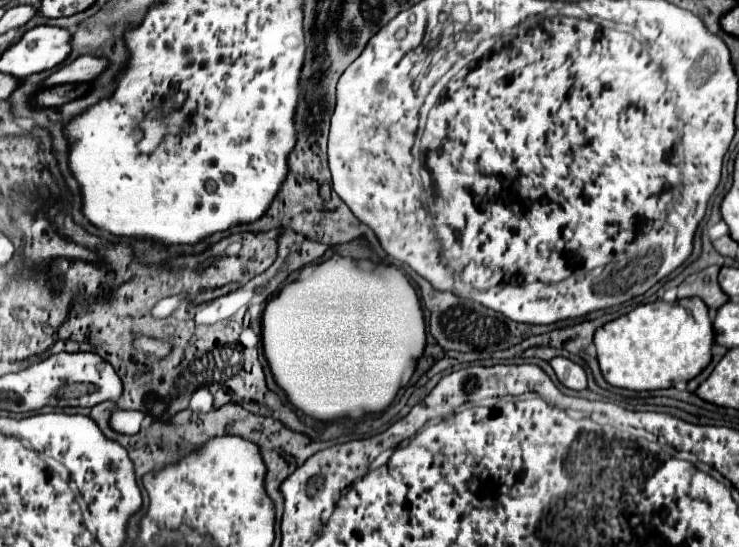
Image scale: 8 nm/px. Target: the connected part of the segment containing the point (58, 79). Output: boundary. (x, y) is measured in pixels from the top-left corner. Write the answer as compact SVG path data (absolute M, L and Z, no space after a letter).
M81 56L75 62L63 66L61 70L53 72L45 86L55 86L55 84L67 84L67 82L91 82L95 80L105 68L109 66L107 58L95 58L95 56Z

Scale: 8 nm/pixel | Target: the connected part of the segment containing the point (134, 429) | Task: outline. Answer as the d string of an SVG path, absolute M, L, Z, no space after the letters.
M113 410L109 416L109 426L119 434L137 434L141 430L143 414L137 410Z

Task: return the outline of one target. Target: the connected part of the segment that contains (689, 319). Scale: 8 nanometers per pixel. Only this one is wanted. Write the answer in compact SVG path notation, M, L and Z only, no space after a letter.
M699 298L641 304L597 328L597 360L605 382L635 392L671 388L673 382L689 382L711 362L713 326L707 306Z

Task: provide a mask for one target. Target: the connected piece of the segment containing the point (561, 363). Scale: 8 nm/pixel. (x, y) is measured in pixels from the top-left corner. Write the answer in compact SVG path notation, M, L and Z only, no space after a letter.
M553 358L549 362L557 374L557 380L565 386L565 388L571 388L571 390L583 390L587 386L587 376L585 376L585 370L567 360L567 358Z

